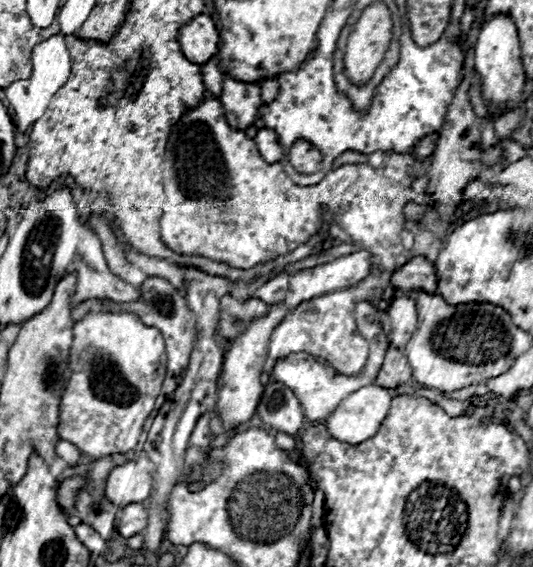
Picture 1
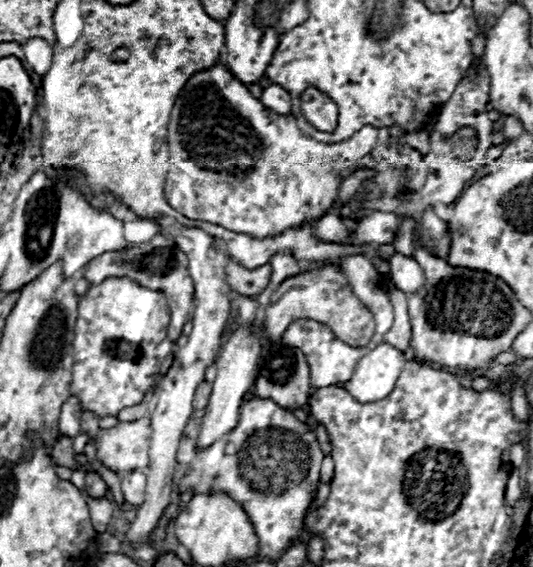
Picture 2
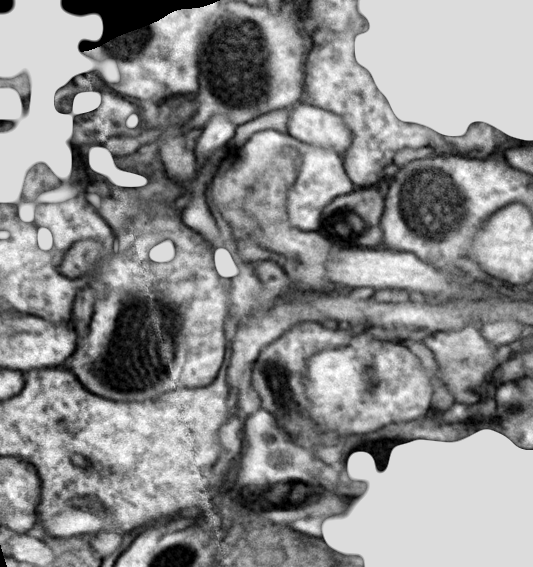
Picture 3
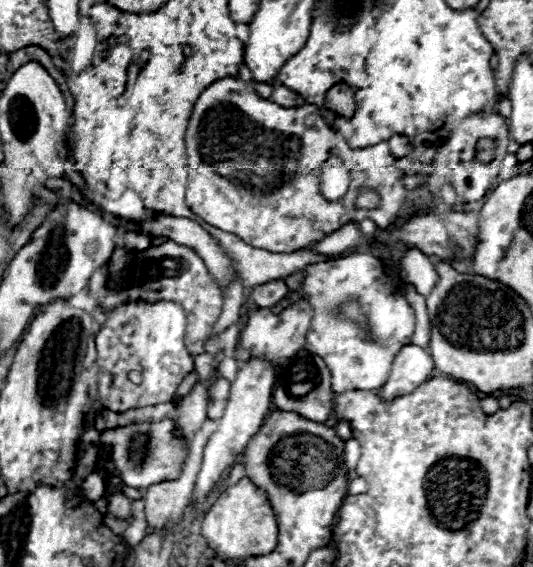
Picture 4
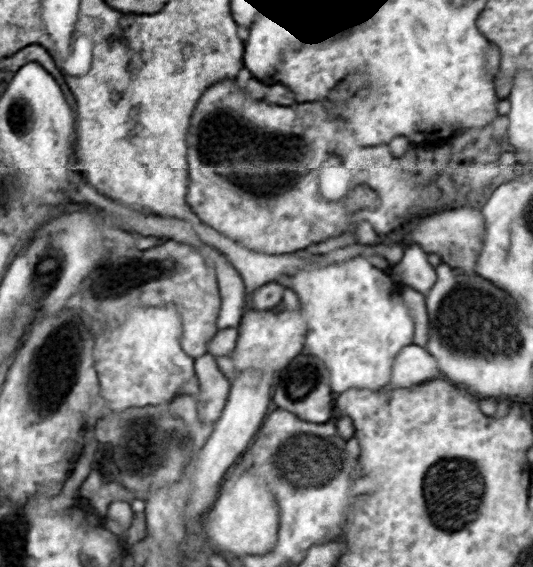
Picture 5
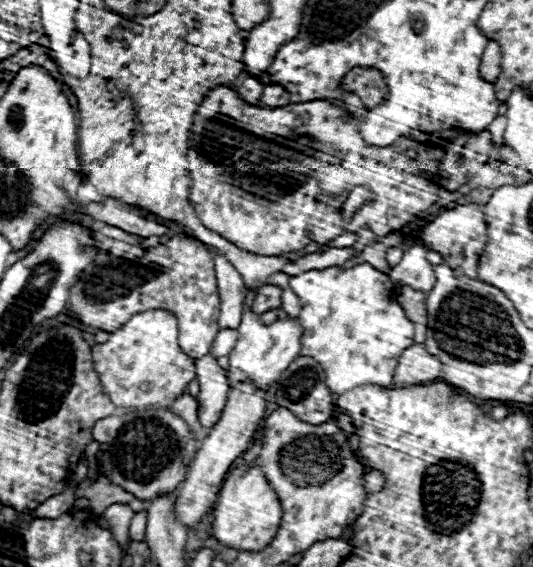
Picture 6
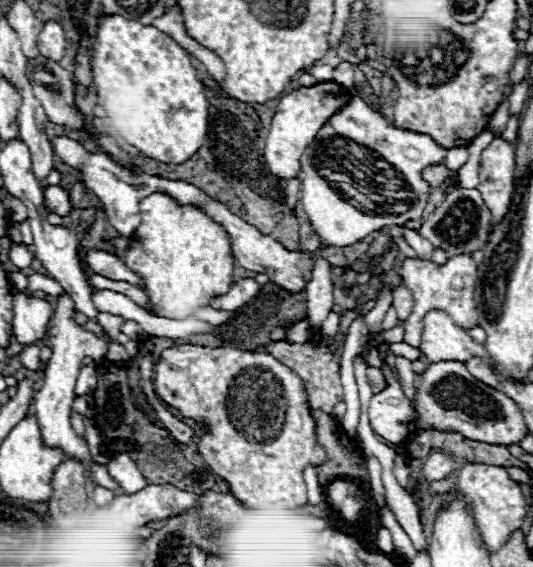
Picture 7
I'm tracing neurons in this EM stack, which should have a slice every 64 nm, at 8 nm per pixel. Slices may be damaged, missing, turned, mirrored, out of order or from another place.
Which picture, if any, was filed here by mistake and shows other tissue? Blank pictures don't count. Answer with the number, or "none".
7

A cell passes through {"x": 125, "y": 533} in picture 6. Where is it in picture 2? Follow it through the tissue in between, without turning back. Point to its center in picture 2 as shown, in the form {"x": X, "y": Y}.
{"x": 96, "y": 485}

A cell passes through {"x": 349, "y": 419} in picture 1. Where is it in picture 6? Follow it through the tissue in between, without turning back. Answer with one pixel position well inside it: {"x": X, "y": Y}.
{"x": 415, "y": 367}

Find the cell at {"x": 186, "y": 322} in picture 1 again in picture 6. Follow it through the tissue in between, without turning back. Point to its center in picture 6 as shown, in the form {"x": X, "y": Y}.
{"x": 178, "y": 276}

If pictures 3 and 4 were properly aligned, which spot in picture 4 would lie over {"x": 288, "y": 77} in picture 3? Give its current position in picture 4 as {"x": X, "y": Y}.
{"x": 460, "y": 360}

